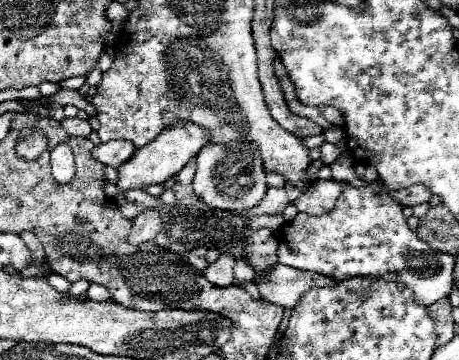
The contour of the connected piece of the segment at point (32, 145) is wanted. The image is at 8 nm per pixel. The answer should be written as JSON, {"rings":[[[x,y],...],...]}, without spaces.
{"rings":[[[34,132],[29,136],[21,135],[16,145],[16,151],[20,157],[32,161],[46,149],[46,137],[43,133]]]}

